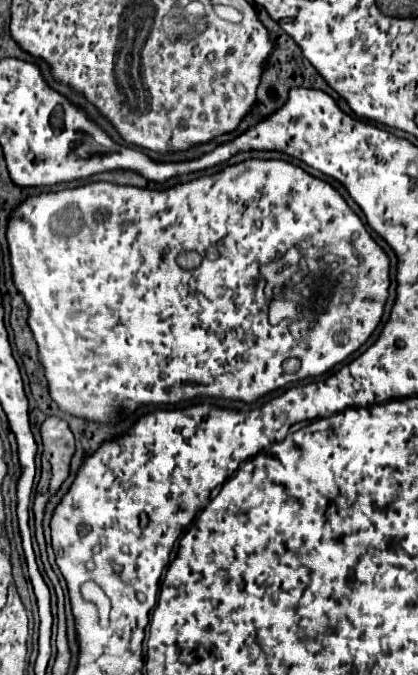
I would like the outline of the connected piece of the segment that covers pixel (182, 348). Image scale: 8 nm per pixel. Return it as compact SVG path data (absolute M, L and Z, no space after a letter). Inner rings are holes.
M252 158L252 160L246 160L246 162L234 164L234 166L226 166L222 172L212 174L212 176L208 176L208 178L198 178L198 180L192 180L192 182L186 182L186 184L178 184L176 188L170 188L170 190L160 190L160 192L158 192L158 190L146 190L146 188L134 188L134 186L116 186L116 184L108 184L108 182L94 182L94 184L78 186L78 188L74 188L74 190L62 190L62 192L40 194L40 196L36 196L36 198L28 198L24 204L20 204L20 206L14 210L14 214L12 214L12 218L10 218L10 224L8 224L8 246L10 246L10 262L12 262L12 272L14 272L14 284L16 284L16 288L20 290L20 294L24 296L24 300L26 300L26 304L28 304L28 308L30 308L28 326L30 326L30 330L32 330L36 342L38 342L40 360L42 360L44 370L46 370L46 378L48 378L48 386L50 386L50 396L52 396L52 400L54 400L64 412L68 412L68 414L72 414L72 416L80 416L80 418L88 418L88 420L96 420L96 422L116 422L116 420L120 420L120 414L122 414L122 412L124 412L124 414L130 414L130 412L134 412L140 404L174 404L174 402L180 402L180 400L192 400L192 398L196 398L196 396L212 396L212 398L224 398L224 400L242 400L242 402L246 402L246 404L252 404L252 402L258 400L260 396L264 396L264 394L268 394L268 392L272 392L272 390L284 388L286 384L292 384L292 382L298 382L298 380L304 380L304 378L310 378L310 376L326 374L332 366L340 364L344 358L348 358L352 352L356 352L356 350L368 340L368 336L374 332L374 328L378 326L378 322L380 322L380 318L382 318L382 314L384 314L384 304L386 304L388 286L390 286L390 278L388 278L388 266L390 266L390 262L388 262L388 256L386 256L384 250L370 238L368 232L364 232L364 230L354 232L354 238L356 238L354 244L356 244L356 246L352 244L352 248L356 248L356 264L354 264L354 266L356 266L358 274L354 276L352 286L348 286L350 302L330 304L330 306L322 312L322 318L320 318L320 320L314 320L306 332L300 332L300 340L296 340L284 324L272 326L272 324L268 322L268 308L264 308L264 300L262 300L264 278L262 278L262 274L258 274L258 270L260 270L260 266L264 266L264 264L268 264L268 262L280 260L282 254L284 254L288 248L292 248L298 240L308 240L310 232L312 232L312 234L320 232L320 236L326 238L326 230L330 230L330 234L336 234L336 236L340 236L340 238L352 240L352 236L348 236L348 210L350 210L350 206L344 202L344 198L342 198L328 182L310 176L310 174L304 172L300 166L294 166L294 164L290 164L290 162L284 162L284 160L260 160L260 158ZM182 250L194 250L194 252L199 253L202 256L202 264L200 264L198 268L194 268L194 270L184 270L184 268L180 268L180 266L176 264L176 256L178 256ZM288 358L298 358L298 360L300 360L300 368L298 368L296 372L284 372L282 364L284 364L284 360L288 360Z

